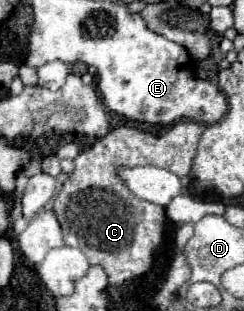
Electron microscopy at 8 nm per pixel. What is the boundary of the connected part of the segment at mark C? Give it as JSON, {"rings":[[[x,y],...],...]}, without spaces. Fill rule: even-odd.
{"rings":[[[180,121],[164,135],[156,137],[134,127],[114,127],[106,137],[96,139],[90,149],[82,151],[74,159],[76,169],[72,175],[60,173],[54,177],[56,191],[40,211],[54,213],[62,231],[62,243],[66,247],[80,249],[88,257],[90,267],[100,265],[106,271],[110,285],[126,289],[128,281],[150,271],[154,251],[162,241],[166,213],[164,207],[156,207],[150,201],[134,197],[134,193],[130,193],[130,189],[122,185],[118,169],[134,165],[154,165],[172,170],[182,179],[186,178],[198,151],[202,129],[204,125],[198,125],[194,121]]]}

